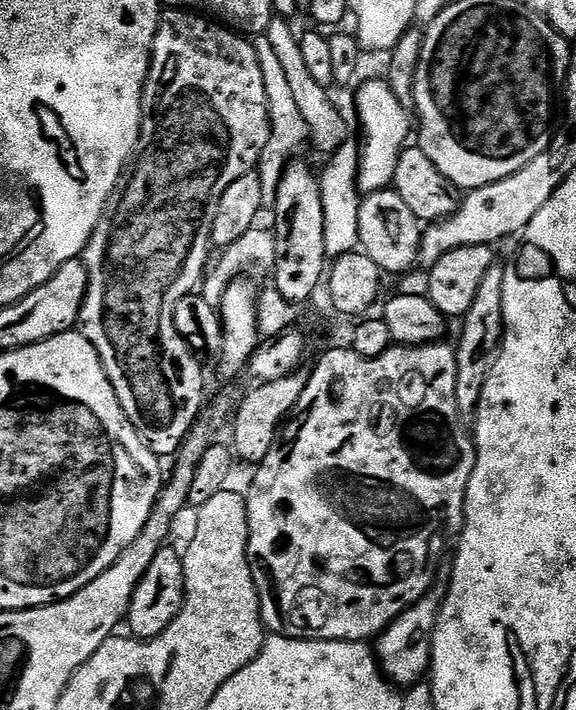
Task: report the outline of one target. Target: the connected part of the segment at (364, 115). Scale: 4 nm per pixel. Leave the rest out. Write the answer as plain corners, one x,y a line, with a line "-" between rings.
384,78
368,80
357,90
356,116
360,119
360,173
356,187
364,194
380,192
391,185
394,170
398,170
398,158
409,147
408,135
414,132
414,116
409,105
398,100
398,94
394,94

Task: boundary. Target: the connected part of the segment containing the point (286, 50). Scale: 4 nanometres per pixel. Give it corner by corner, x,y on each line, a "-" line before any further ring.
274,18
270,22
266,35
270,47
274,50
274,54
282,65
282,70
286,74
288,85
298,106
298,114
302,114
302,122
306,122
311,147
316,147
318,151
324,152
323,154
331,154
341,144
349,143
348,124
344,121
339,106
332,101
333,93
327,88
318,86
318,81
310,75
310,69
307,68
302,55
300,36
292,33
292,26
287,20

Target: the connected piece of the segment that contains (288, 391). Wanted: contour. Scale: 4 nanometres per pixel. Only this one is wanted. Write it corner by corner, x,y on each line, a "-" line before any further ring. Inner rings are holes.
297,370
291,376
269,380
261,383
260,388
252,388
244,396
244,401
239,401
231,421
232,440
230,447
237,461
245,460
251,466
258,466
270,454
270,446
274,446
276,433
283,425
287,415
302,398
302,390
306,386
308,376
303,371
-
236,420
236,421
235,421

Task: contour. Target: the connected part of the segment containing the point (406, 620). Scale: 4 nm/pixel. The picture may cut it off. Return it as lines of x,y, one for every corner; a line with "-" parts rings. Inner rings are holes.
433,587
414,607
406,609
394,623
375,637
374,651
380,671
393,684
411,686
421,683
429,675
432,666
432,635
438,622
440,605
444,603
444,593
443,587

